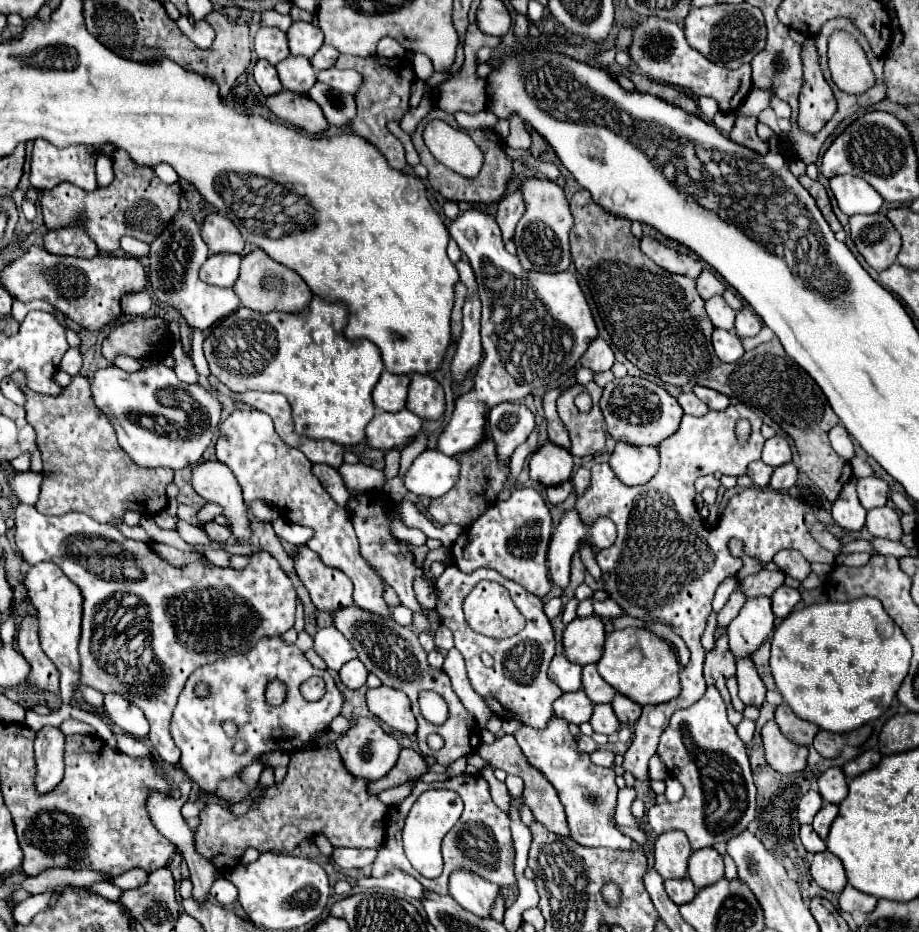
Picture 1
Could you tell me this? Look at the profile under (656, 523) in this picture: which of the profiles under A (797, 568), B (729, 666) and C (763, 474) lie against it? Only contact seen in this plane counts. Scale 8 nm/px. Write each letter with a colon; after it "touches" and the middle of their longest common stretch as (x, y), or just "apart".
A: touches (794, 549)
B: touches (703, 669)
C: touches (749, 463)

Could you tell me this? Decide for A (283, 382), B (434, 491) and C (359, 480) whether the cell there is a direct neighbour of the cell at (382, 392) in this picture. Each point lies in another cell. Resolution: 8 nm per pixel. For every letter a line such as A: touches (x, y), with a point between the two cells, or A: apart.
A: touches (372, 392)
B: apart
C: apart

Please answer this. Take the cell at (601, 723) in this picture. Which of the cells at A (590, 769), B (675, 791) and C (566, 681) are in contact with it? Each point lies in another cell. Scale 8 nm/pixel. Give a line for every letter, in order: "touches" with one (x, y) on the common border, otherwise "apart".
A: apart
B: apart
C: apart

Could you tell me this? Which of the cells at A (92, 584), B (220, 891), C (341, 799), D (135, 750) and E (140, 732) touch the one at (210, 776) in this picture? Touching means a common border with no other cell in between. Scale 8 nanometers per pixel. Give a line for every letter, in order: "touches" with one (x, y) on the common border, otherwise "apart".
A: touches (192, 673)
B: apart
C: touches (305, 750)
D: apart
E: apart

